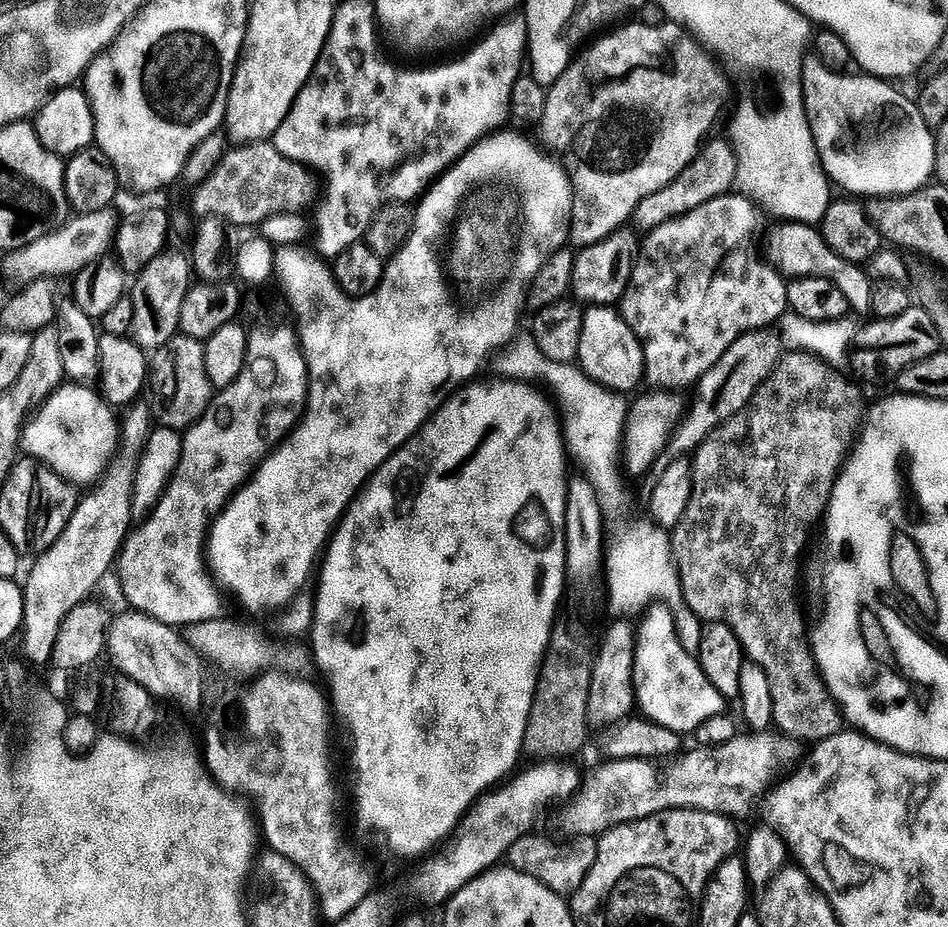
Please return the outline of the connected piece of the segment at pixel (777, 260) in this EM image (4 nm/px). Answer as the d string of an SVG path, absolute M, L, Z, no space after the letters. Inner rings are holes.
M780 222L776 225L778 225L777 228L768 236L769 261L767 261L767 263L771 265L777 273L789 281L801 280L802 278L822 278L826 282L838 286L838 290L842 290L842 294L846 294L849 309L851 309L853 313L865 312L866 314L871 311L873 277L869 275L863 267L851 264L848 260L843 260L838 254L834 254L834 250L830 250L830 246L826 246L824 237L820 235L819 227L791 222Z

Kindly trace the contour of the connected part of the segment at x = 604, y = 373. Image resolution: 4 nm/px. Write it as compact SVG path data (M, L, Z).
M592 306L585 311L578 364L584 369L588 379L617 394L629 394L632 391L635 393L635 388L640 383L643 385L646 380L644 348L640 339L612 306Z

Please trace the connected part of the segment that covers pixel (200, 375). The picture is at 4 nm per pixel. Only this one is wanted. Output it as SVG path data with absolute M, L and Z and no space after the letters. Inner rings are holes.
M177 334L166 346L151 353L150 372L154 384L156 380L156 389L152 392L156 401L150 412L159 427L187 430L203 418L214 399L214 389L205 378L204 344L201 341Z

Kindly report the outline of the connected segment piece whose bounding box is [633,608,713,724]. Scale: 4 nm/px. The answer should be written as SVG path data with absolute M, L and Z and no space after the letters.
M656 608L651 614L652 616L647 615L644 618L647 619L637 631L633 688L636 690L637 705L643 710L642 714L657 724L660 720L660 712L654 710L656 708L654 704L676 704L672 699L680 692L684 692L686 696L690 696L690 692L696 692L696 696L704 700L708 688L713 688L713 684L706 678L699 661L681 646L671 611L666 608Z

